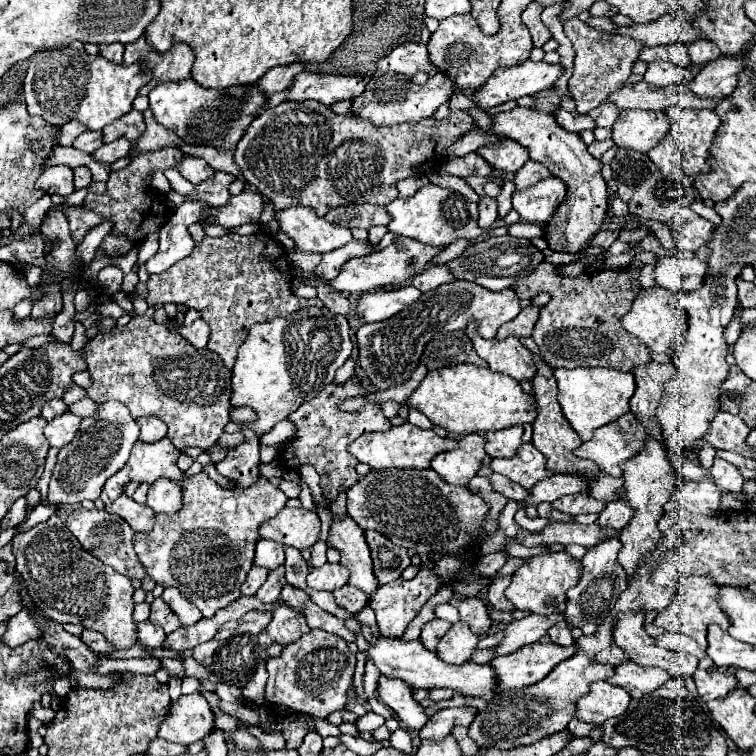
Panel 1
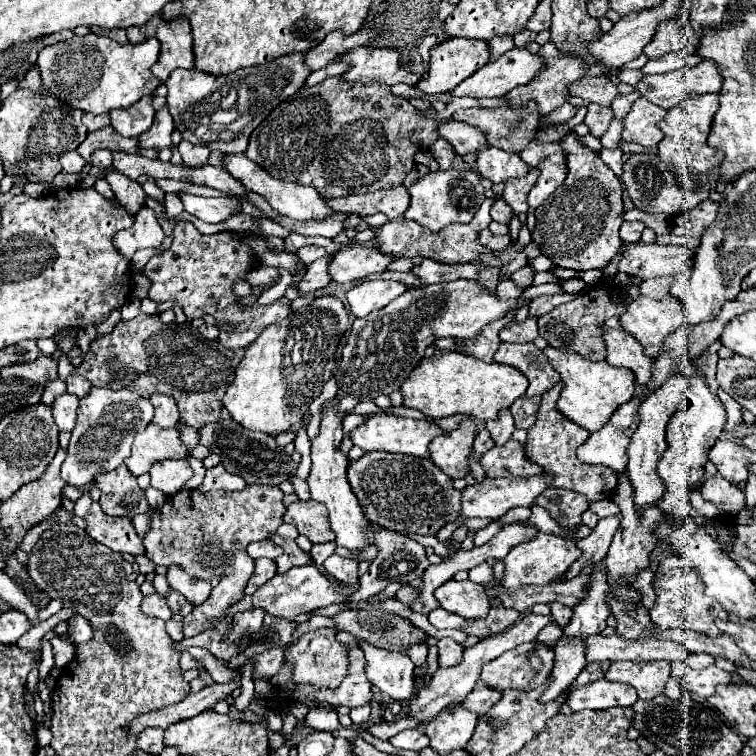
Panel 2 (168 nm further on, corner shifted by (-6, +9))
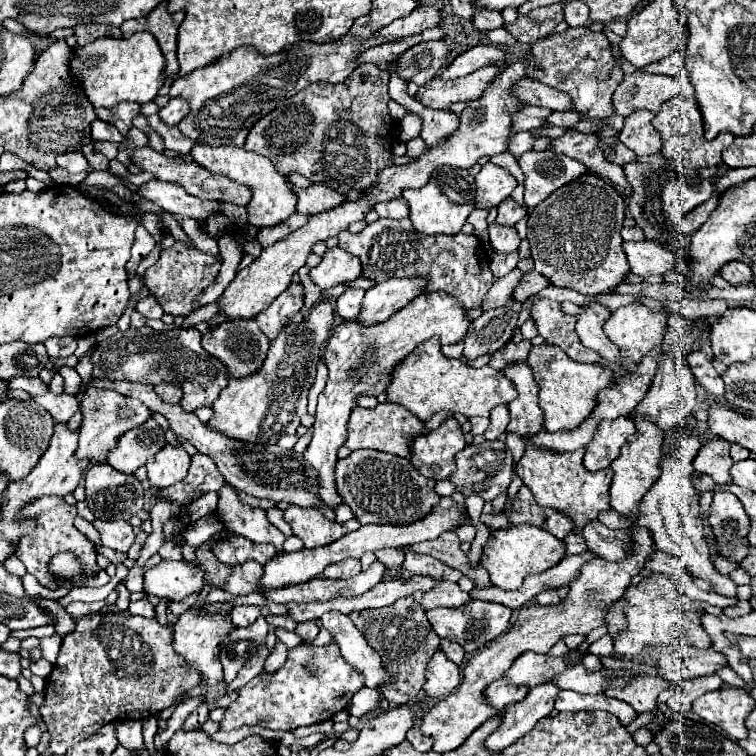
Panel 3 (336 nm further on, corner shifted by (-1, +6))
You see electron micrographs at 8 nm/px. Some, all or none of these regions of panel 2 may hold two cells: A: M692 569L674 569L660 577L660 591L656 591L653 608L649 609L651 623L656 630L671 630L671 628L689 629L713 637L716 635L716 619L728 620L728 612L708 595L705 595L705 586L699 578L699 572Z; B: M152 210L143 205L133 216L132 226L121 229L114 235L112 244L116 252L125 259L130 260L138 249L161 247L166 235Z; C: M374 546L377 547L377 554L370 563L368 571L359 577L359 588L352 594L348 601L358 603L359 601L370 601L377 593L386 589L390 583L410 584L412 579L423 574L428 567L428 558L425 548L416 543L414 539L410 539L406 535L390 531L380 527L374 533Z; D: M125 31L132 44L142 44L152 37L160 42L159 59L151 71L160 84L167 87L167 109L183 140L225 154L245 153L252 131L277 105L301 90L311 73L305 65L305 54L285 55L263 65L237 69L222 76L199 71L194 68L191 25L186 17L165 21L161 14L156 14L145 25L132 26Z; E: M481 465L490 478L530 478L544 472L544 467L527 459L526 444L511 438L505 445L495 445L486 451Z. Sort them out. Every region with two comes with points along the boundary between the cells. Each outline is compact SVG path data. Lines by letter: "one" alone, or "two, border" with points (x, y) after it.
A: one
B: one
C: one
D: two, border (193, 68), (177, 67), (164, 83)
E: one

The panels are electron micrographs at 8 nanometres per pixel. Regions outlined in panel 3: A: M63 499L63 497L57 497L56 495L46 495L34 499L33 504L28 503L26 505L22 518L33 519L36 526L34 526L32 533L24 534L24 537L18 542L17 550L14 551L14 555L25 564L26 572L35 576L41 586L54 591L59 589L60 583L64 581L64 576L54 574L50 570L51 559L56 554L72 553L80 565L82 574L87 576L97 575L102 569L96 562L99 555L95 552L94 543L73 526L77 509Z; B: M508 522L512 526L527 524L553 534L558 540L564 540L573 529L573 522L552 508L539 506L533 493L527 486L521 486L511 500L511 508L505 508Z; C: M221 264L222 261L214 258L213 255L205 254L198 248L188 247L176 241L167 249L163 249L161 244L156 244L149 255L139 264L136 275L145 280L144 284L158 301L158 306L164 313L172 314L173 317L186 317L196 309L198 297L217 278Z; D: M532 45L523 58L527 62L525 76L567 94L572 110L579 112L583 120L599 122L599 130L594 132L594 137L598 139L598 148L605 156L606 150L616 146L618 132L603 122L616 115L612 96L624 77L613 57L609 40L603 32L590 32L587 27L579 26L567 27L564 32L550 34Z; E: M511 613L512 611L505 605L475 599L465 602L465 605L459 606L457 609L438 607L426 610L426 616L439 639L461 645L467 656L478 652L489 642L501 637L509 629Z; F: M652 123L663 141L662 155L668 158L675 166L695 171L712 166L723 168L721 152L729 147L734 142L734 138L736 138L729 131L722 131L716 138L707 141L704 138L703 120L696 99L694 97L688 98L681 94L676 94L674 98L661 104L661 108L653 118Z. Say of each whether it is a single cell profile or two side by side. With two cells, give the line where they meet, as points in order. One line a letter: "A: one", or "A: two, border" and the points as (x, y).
A: one
B: one
C: two, border (162, 248), (157, 259), (143, 272), (144, 278)
D: one
E: one
F: one

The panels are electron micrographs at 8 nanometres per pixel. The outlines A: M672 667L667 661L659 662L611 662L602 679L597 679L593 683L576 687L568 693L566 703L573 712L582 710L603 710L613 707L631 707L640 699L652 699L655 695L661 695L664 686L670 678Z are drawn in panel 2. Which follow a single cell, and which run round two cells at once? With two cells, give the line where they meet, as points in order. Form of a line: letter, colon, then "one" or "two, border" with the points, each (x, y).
A: two, border (603, 677), (611, 681), (619, 681), (630, 685), (639, 697)

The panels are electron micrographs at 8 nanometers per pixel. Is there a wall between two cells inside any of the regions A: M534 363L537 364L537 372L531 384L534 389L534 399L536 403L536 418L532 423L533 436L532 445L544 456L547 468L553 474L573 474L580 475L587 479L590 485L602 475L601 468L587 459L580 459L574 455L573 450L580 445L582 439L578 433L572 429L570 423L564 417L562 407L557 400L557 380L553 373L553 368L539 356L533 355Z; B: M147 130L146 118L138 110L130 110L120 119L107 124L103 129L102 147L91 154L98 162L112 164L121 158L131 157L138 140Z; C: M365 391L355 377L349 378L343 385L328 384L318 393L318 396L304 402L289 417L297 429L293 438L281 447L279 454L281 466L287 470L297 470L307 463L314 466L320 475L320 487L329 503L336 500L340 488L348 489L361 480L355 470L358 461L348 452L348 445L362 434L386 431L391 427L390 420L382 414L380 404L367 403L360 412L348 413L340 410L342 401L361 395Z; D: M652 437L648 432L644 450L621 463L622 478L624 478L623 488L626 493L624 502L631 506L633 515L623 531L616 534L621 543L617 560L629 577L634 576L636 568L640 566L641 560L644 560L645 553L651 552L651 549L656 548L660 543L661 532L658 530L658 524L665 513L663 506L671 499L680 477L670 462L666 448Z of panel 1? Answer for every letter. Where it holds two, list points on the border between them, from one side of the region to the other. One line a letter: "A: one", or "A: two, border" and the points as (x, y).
A: one
B: two, border (137, 141), (120, 137), (105, 143)
C: one
D: one

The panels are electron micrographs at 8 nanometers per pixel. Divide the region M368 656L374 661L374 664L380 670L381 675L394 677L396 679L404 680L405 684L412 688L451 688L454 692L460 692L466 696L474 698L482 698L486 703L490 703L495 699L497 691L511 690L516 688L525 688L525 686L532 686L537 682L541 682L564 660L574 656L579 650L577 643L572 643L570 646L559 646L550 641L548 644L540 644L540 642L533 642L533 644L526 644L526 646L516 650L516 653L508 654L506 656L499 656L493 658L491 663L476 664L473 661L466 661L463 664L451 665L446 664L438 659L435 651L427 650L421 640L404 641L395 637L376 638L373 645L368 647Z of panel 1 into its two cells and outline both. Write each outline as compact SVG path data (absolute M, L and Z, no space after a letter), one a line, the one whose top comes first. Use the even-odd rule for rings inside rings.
M395 637L376 638L375 643L369 645L367 650L369 658L374 661L374 664L380 670L381 675L402 679L405 684L410 685L412 688L451 688L454 692L460 692L460 694L466 696L482 698L486 703L490 703L492 699L495 699L495 695L497 695L498 678L491 663L476 664L473 661L466 661L459 665L446 664L438 659L435 651L427 650L420 639L404 641Z
M577 643L559 646L548 644L526 644L516 653L499 656L491 660L491 666L498 678L497 691L525 688L541 682L564 660L579 650Z

